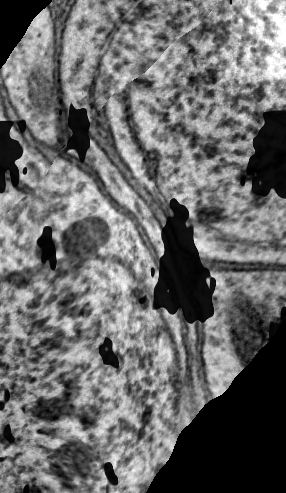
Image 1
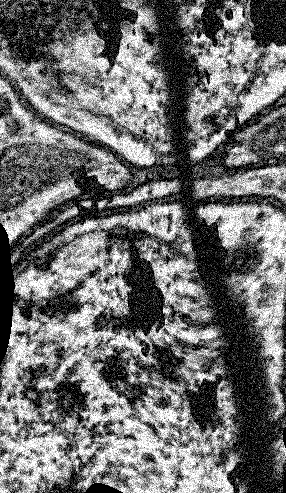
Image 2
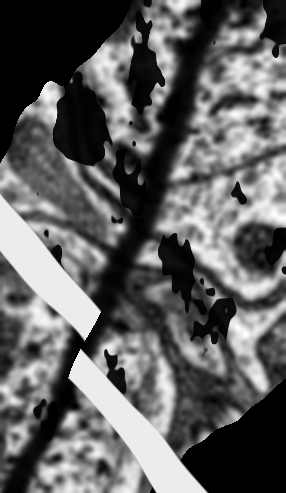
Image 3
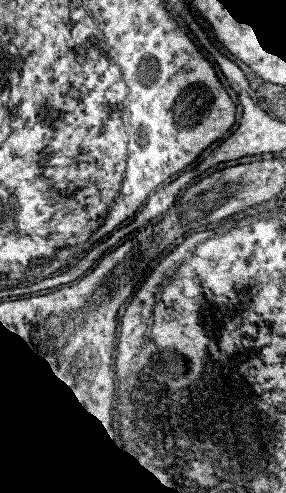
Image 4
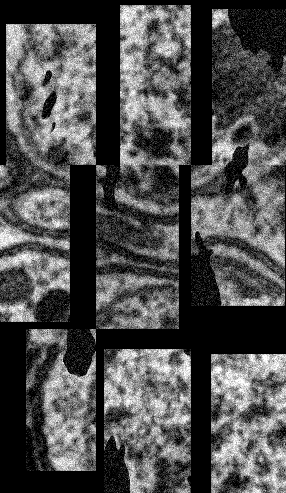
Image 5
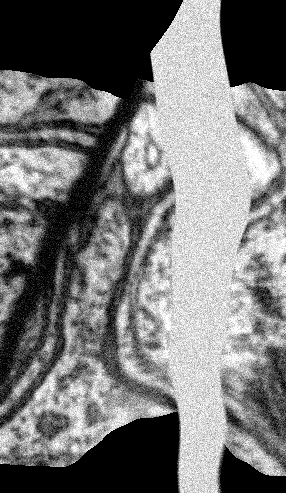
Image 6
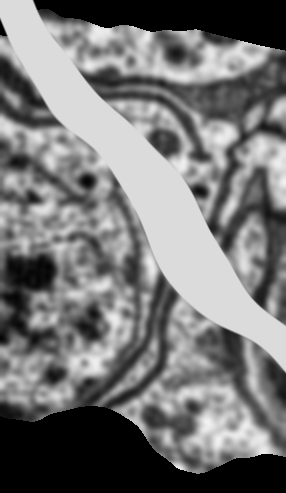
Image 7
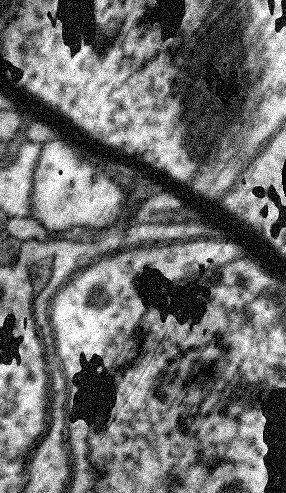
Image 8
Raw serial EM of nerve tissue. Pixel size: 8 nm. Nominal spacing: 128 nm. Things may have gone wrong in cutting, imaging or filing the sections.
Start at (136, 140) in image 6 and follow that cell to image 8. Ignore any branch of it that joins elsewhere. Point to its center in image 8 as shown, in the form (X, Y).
(63, 194)

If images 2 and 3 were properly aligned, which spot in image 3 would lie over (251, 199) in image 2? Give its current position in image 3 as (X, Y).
(226, 288)

